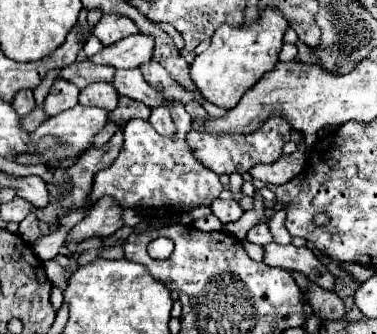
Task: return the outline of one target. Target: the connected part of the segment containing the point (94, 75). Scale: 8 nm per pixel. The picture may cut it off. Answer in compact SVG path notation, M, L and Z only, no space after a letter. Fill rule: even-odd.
M90 60L74 62L62 70L62 78L76 84L80 90L92 82L114 82L112 66L94 66Z

